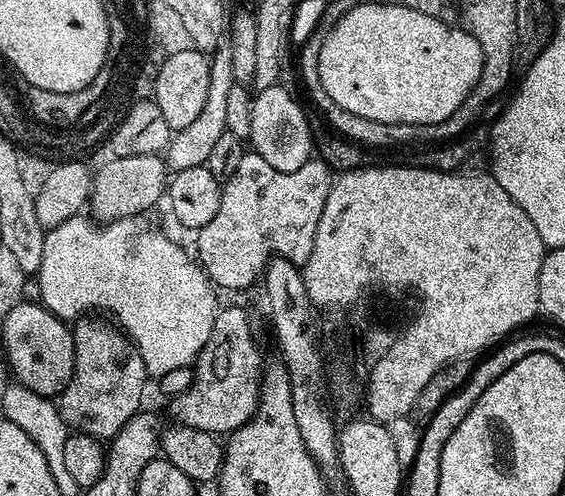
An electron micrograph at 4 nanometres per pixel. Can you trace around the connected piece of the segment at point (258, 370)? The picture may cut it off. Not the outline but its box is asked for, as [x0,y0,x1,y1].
[169,305,264,436]

